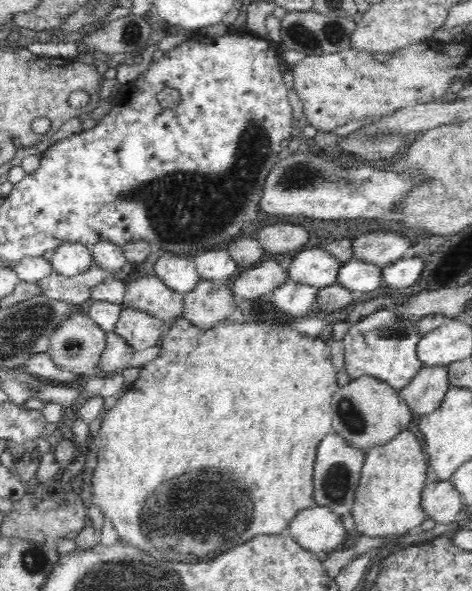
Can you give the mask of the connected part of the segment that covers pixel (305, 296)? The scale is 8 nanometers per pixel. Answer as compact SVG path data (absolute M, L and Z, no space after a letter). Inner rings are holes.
M290 281L273 290L273 294L268 300L277 312L281 312L289 318L299 319L310 315L317 291L319 289L315 286Z

